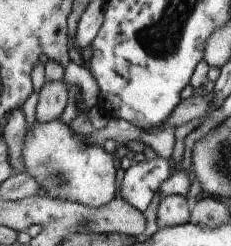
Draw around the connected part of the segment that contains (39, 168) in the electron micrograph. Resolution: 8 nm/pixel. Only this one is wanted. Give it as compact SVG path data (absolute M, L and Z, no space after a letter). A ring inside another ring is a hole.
M56 118L48 124L36 122L26 134L24 146L26 174L32 174L46 190L48 198L68 200L84 204L88 208L104 208L118 198L118 168L112 152L106 152L102 144L90 144L86 136L74 134L72 126Z

